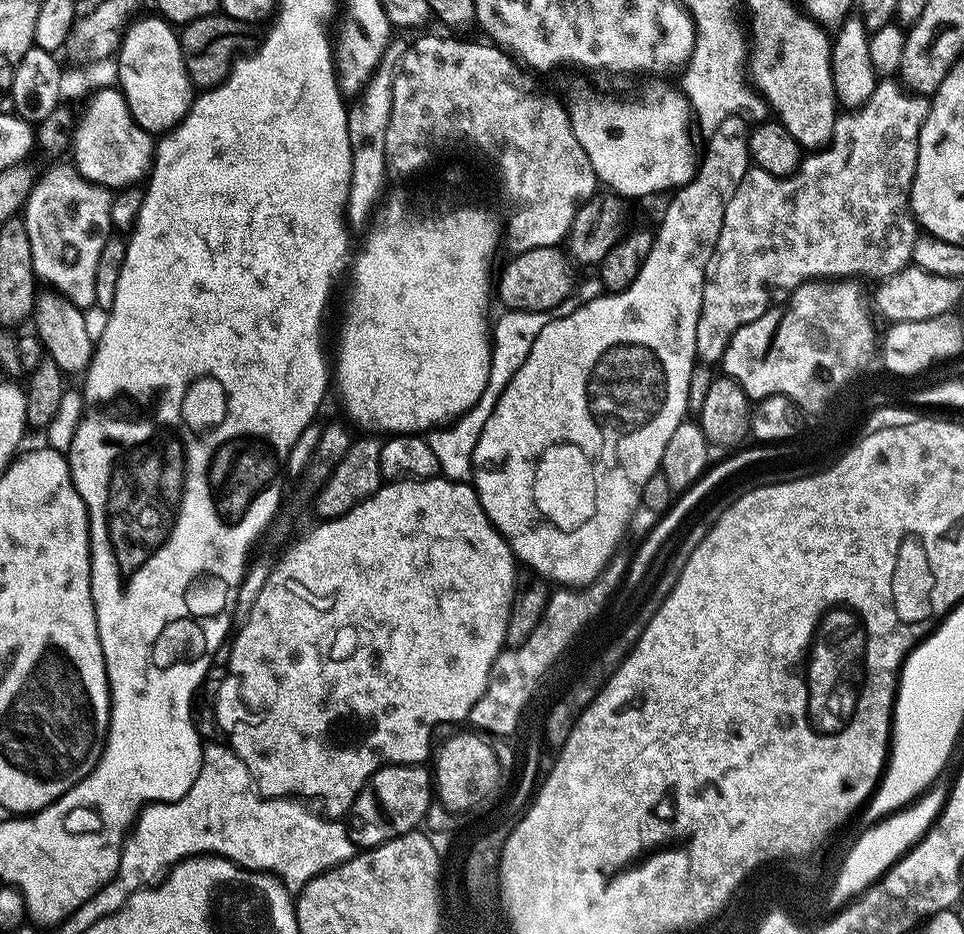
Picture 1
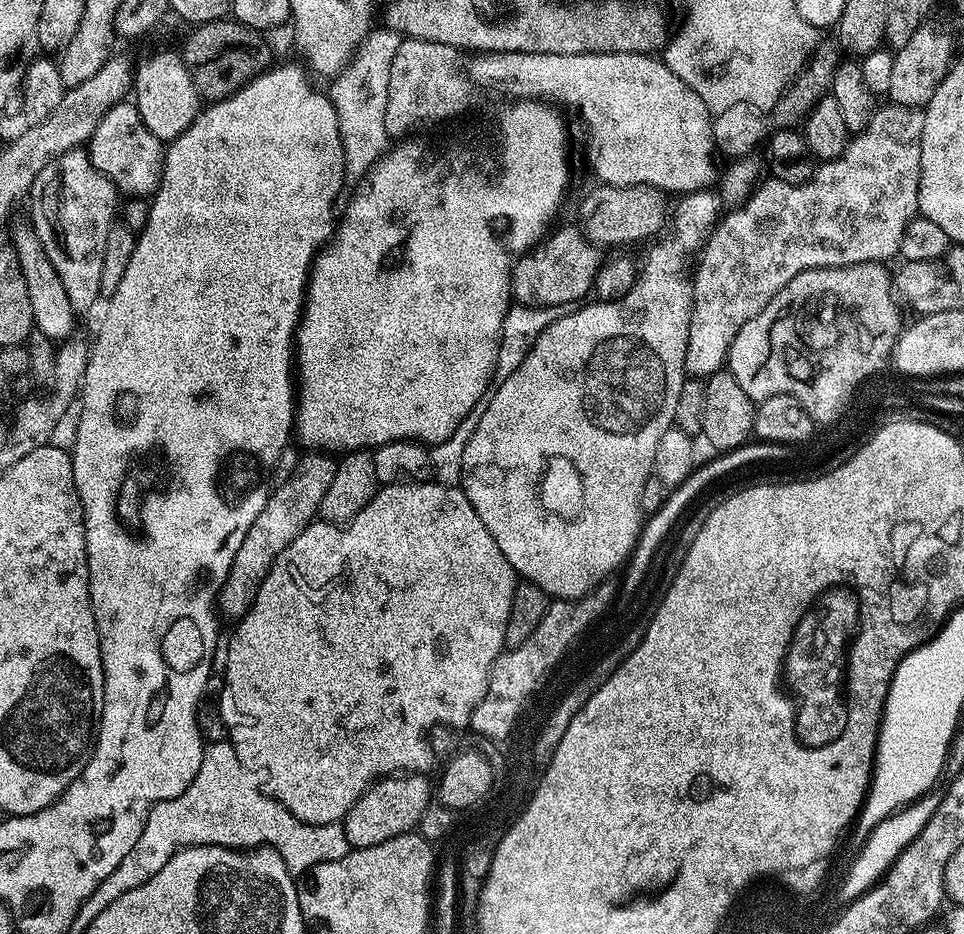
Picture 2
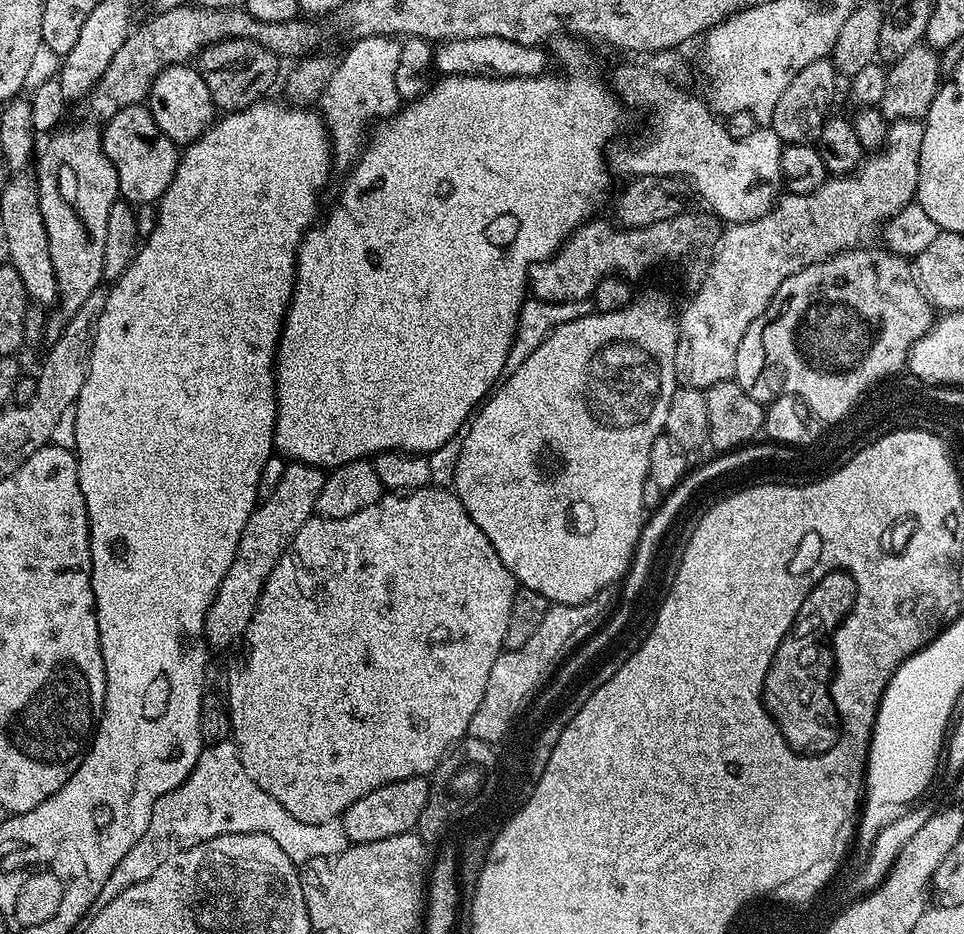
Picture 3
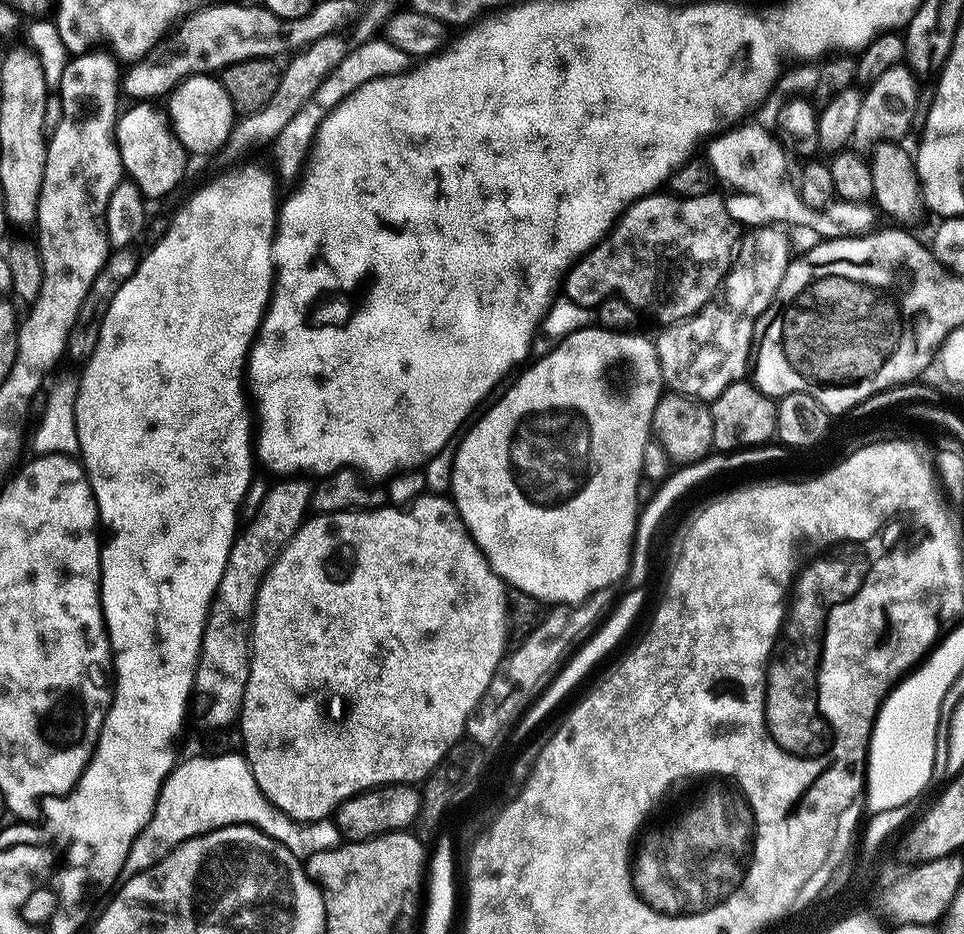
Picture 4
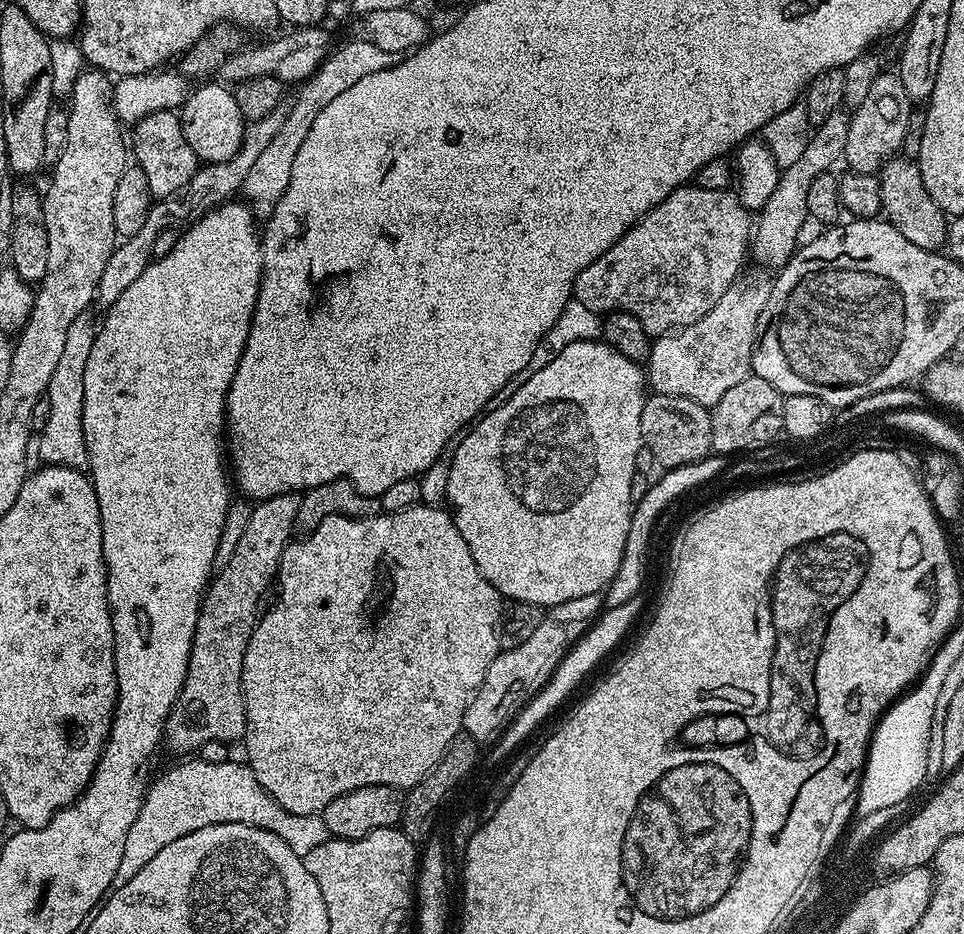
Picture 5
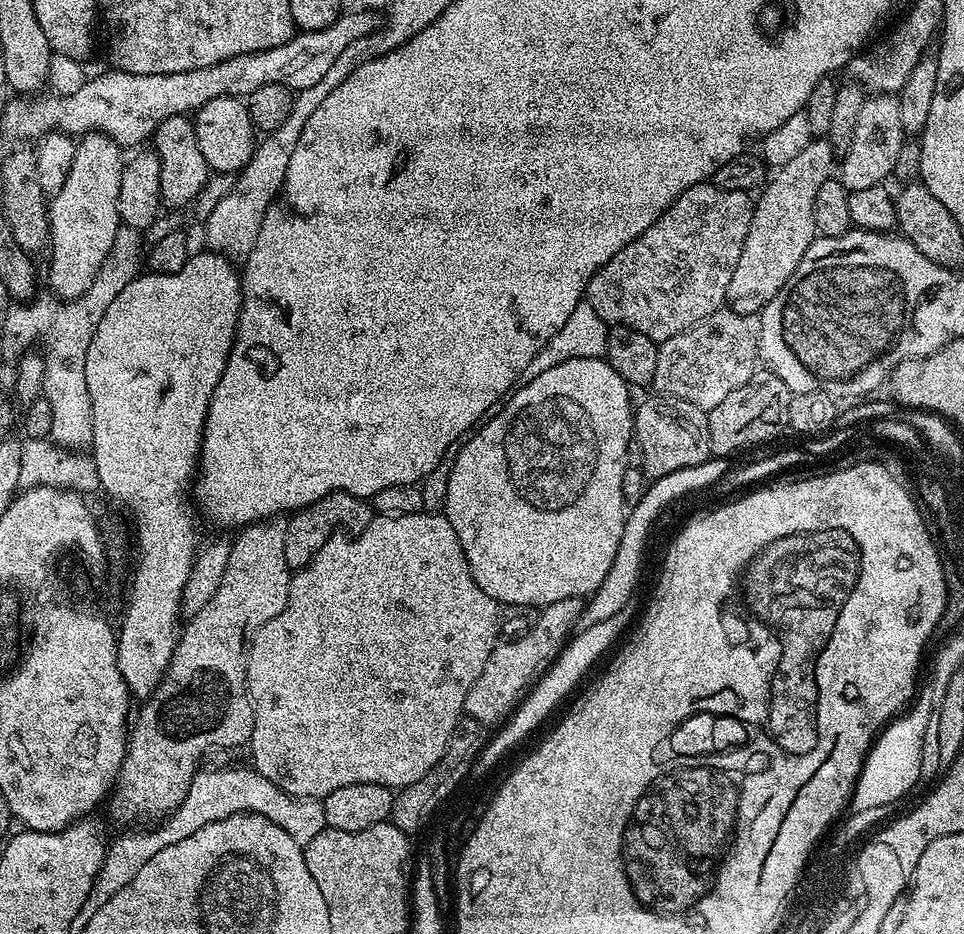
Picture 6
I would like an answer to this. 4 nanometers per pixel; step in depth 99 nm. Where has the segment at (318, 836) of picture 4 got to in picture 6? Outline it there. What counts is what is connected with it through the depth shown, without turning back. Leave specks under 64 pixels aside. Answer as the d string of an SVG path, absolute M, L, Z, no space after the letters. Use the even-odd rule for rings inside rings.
M251 767L223 768L222 770L197 771L195 778L190 782L190 790L186 798L178 805L163 822L157 823L149 832L132 832L124 836L116 845L109 847L104 859L104 865L96 876L96 884L88 895L87 907L95 910L106 906L122 886L126 886L138 874L138 870L158 854L166 846L174 842L182 842L182 838L190 838L194 830L202 830L202 826L210 826L210 822L218 822L230 818L239 812L257 812L270 822L282 826L296 842L306 846L324 827L324 806L320 800L307 798L296 799L287 796L281 788L274 786L261 772ZM249 768L249 769L248 769ZM165 823L165 824L164 824ZM157 827L157 828L156 828Z

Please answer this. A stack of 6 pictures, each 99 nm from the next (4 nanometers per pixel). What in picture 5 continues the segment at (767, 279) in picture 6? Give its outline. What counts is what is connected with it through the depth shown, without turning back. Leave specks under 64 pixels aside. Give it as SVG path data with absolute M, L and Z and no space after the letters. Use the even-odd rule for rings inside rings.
M841 110L830 114L826 122L815 125L814 131L808 137L806 150L802 150L802 158L794 162L794 166L783 169L780 173L778 186L774 186L774 192L759 209L760 221L755 221L752 234L752 255L762 264L781 268L787 264L789 258L795 252L799 241L798 236L804 228L804 220L809 219L806 206L806 193L810 190L810 182L818 178L818 174L832 172L835 164L843 157L846 146L846 134L850 116L847 111Z

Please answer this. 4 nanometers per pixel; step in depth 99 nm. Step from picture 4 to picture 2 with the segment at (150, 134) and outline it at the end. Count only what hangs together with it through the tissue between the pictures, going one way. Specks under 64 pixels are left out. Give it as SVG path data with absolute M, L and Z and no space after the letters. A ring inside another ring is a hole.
M135 103L115 104L100 122L86 145L92 165L125 197L151 197L164 173L165 145L142 122Z

